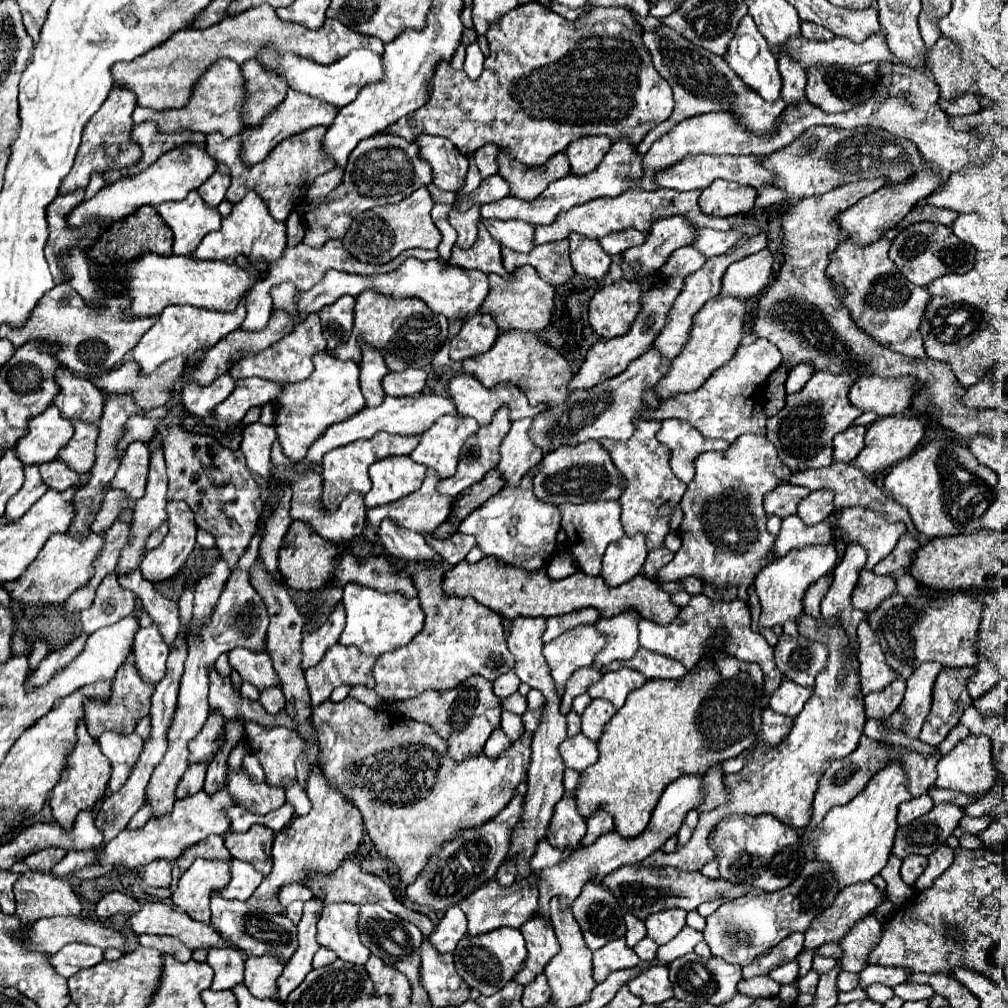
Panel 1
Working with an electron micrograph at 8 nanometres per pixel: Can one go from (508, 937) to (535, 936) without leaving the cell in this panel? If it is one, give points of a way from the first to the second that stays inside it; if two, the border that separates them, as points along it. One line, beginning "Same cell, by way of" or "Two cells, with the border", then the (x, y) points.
Two cells, with the border (514, 978), (527, 958), (526, 941), (519, 928)

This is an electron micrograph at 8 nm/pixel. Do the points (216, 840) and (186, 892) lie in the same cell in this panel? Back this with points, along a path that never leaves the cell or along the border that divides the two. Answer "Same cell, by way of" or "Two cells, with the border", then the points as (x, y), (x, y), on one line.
Two cells, with the border (184, 872), (192, 865), (192, 862), (196, 858), (208, 859), (209, 861), (222, 861), (225, 863), (229, 862)

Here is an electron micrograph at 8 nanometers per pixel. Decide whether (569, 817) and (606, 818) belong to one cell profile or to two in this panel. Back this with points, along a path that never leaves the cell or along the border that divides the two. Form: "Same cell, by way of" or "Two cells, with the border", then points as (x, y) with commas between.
Two cells, with the border (580, 846), (581, 839), (585, 836), (587, 830), (586, 818)

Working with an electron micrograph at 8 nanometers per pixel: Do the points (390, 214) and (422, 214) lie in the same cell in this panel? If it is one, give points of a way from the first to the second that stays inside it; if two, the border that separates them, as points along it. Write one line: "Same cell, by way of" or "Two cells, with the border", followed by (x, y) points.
Same cell, by way of (406, 213)

